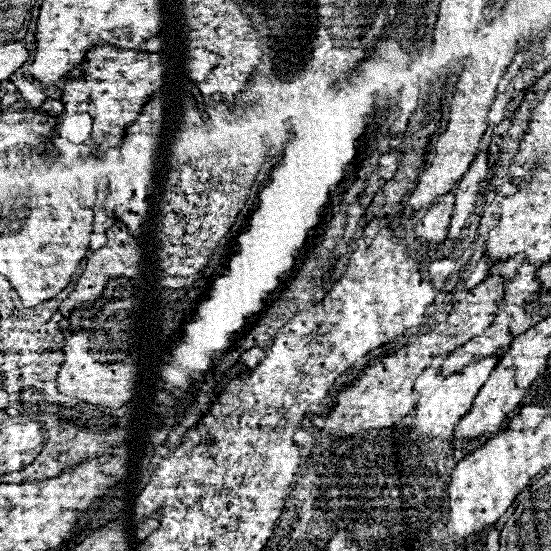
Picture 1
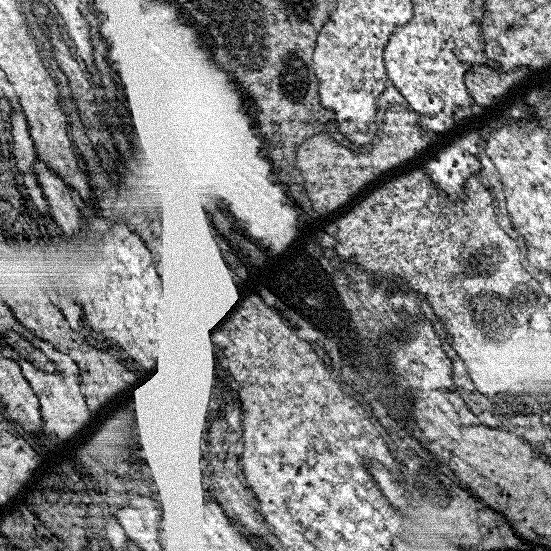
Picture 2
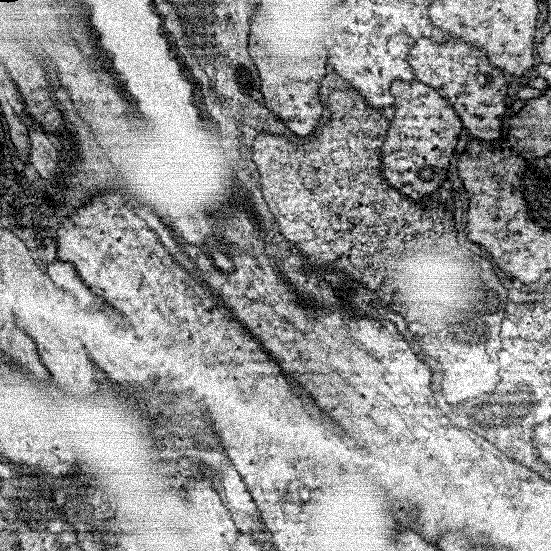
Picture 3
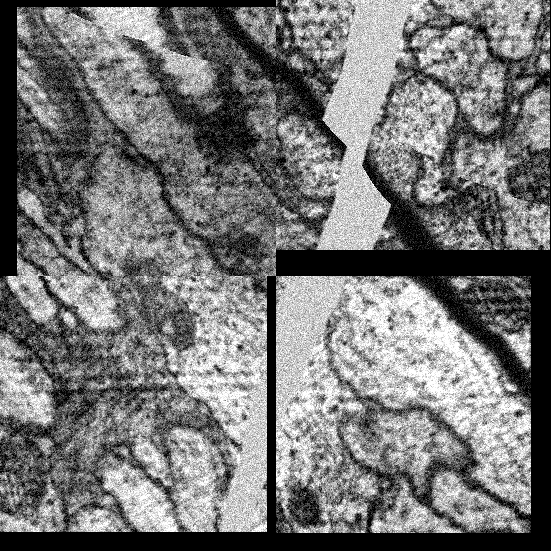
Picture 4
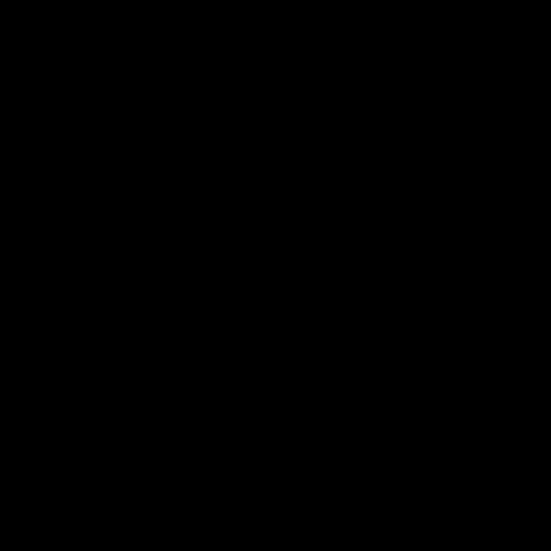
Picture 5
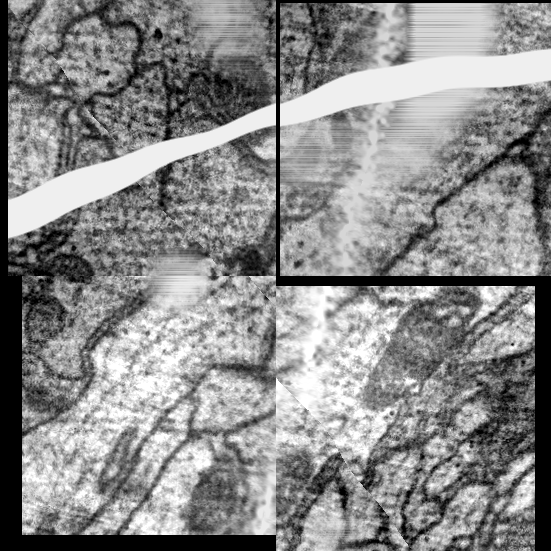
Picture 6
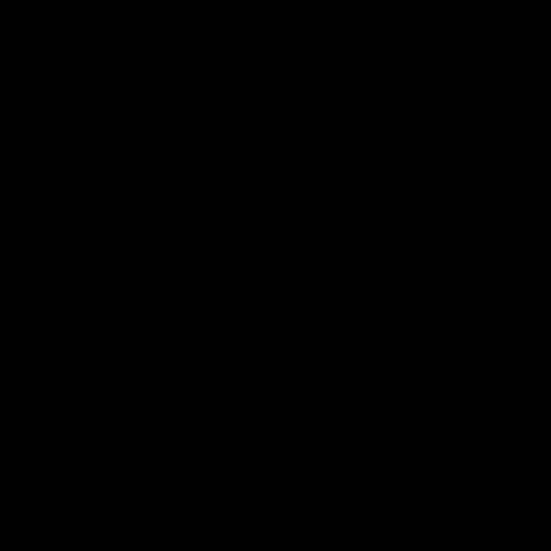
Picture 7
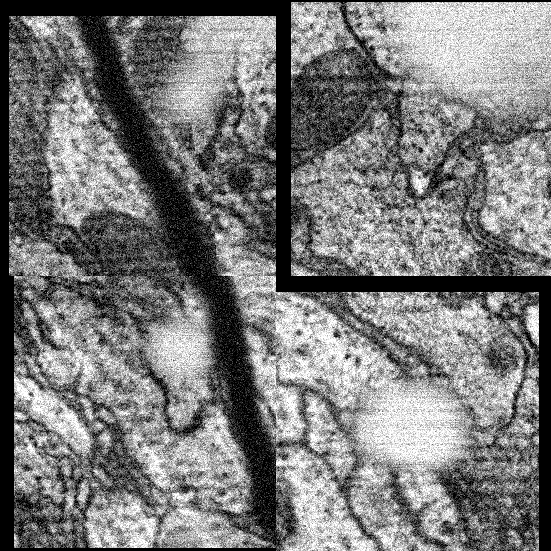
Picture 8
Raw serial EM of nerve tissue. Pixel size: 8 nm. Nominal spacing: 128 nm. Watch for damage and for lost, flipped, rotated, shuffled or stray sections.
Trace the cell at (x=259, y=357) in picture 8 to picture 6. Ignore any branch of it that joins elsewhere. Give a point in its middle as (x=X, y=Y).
(x=225, y=399)

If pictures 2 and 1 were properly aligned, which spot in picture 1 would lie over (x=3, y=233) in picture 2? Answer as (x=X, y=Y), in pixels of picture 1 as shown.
(x=518, y=219)

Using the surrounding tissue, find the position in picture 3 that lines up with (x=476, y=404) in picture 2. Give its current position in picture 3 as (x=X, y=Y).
(x=443, y=413)

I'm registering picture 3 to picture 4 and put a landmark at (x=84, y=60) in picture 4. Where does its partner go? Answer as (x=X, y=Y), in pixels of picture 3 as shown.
(x=55, y=62)

